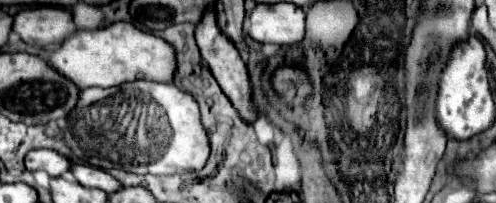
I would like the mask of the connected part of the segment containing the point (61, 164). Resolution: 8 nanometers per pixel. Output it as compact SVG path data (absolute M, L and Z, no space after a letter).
M52 149L30 151L26 155L24 163L26 163L28 171L44 169L50 177L62 177L62 175L66 175L72 169L72 161L66 155L62 155L58 151L52 151Z

